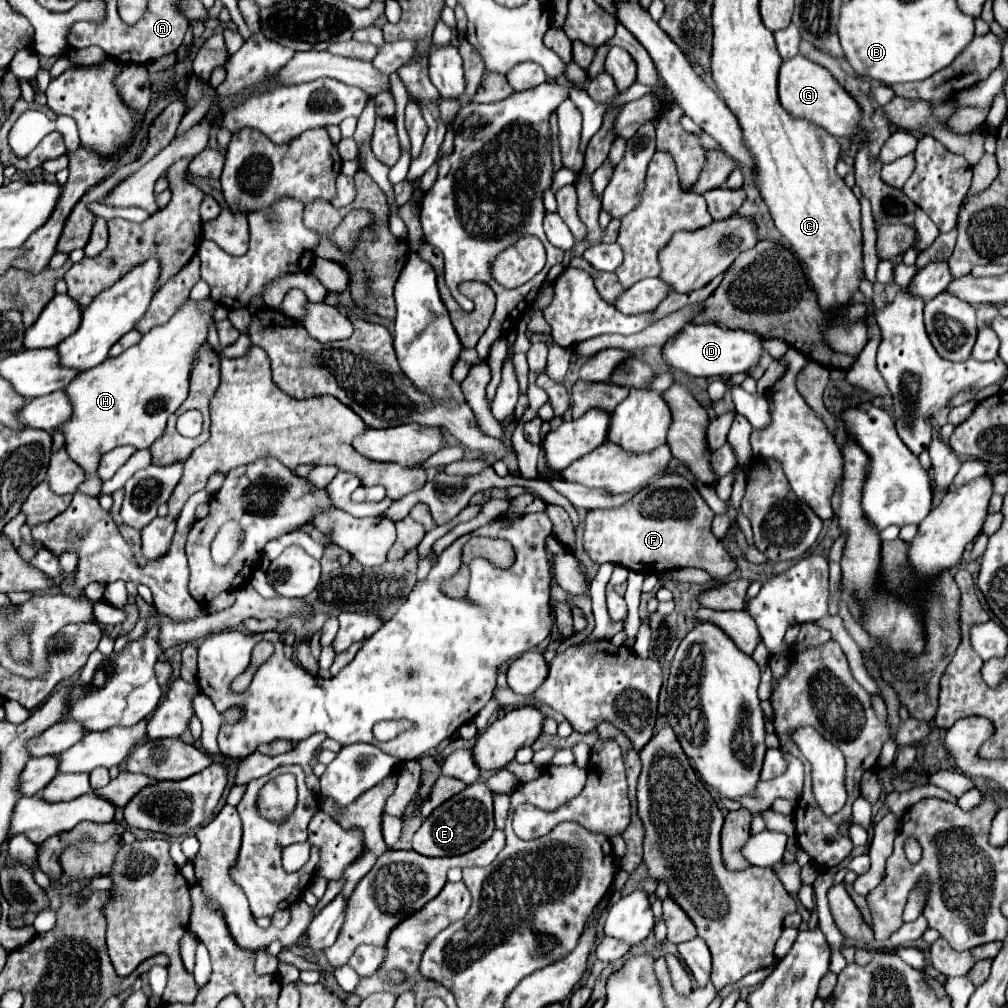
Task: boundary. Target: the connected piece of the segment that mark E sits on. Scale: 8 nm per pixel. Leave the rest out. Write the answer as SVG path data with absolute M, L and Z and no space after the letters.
M471 783L461 793L441 803L423 821L423 825L413 835L413 849L427 857L461 855L481 845L485 839L491 837L491 833L493 833L493 793L485 783Z

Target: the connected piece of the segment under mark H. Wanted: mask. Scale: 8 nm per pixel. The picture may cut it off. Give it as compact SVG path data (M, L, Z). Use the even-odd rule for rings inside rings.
M187 301L167 325L153 327L147 335L141 337L141 341L131 347L129 351L121 353L119 357L109 357L101 365L79 373L63 391L73 407L73 413L69 421L57 427L65 435L65 449L69 457L85 471L85 481L79 485L79 491L89 493L89 495L99 495L101 493L101 479L97 475L97 463L103 453L119 447L119 445L133 445L135 449L149 449L151 443L161 437L165 431L165 423L169 415L173 415L179 405L185 401L189 393L189 369L193 367L193 361L197 357L197 351L201 343L207 341L207 323L211 321L211 311L213 303L203 301L203 303L193 303Z

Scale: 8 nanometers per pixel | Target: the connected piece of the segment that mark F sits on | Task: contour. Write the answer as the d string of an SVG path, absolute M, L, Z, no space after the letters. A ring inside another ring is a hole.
M669 475L647 485L623 507L587 511L583 545L595 563L615 563L639 573L699 567L719 579L731 575L737 565L725 545L711 533L713 517L711 507L685 477Z

